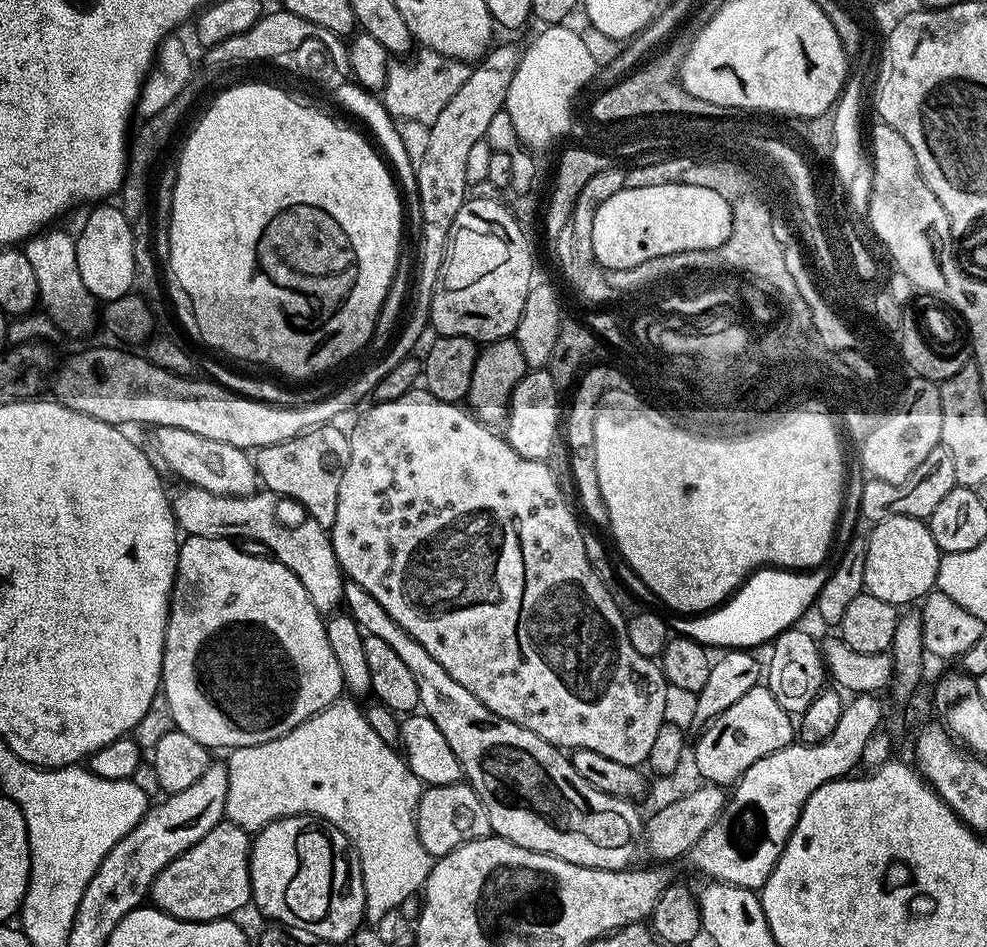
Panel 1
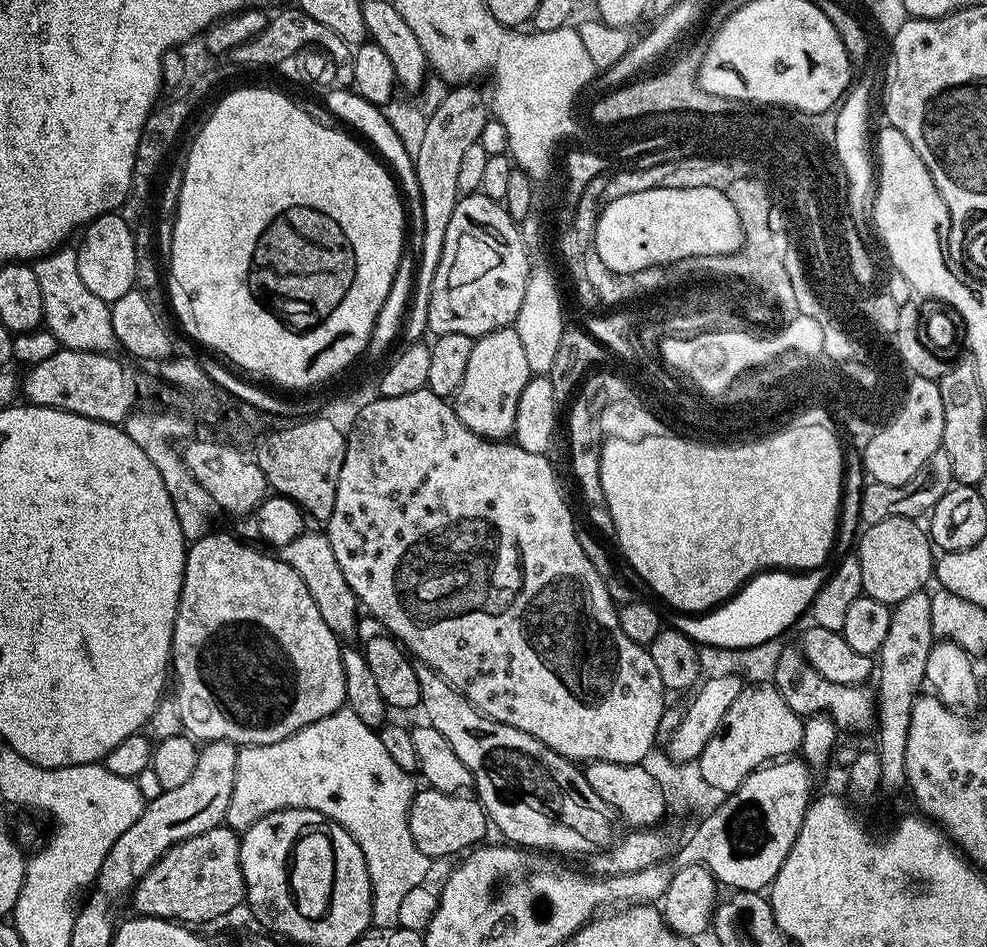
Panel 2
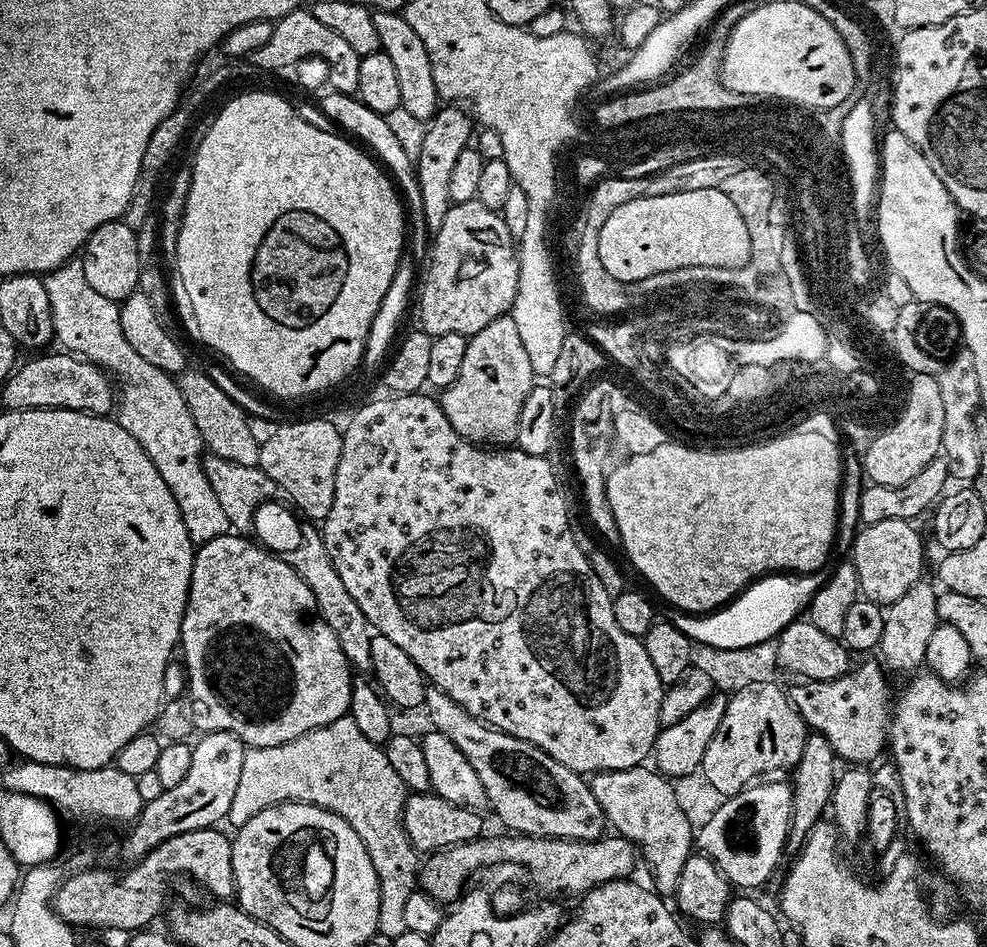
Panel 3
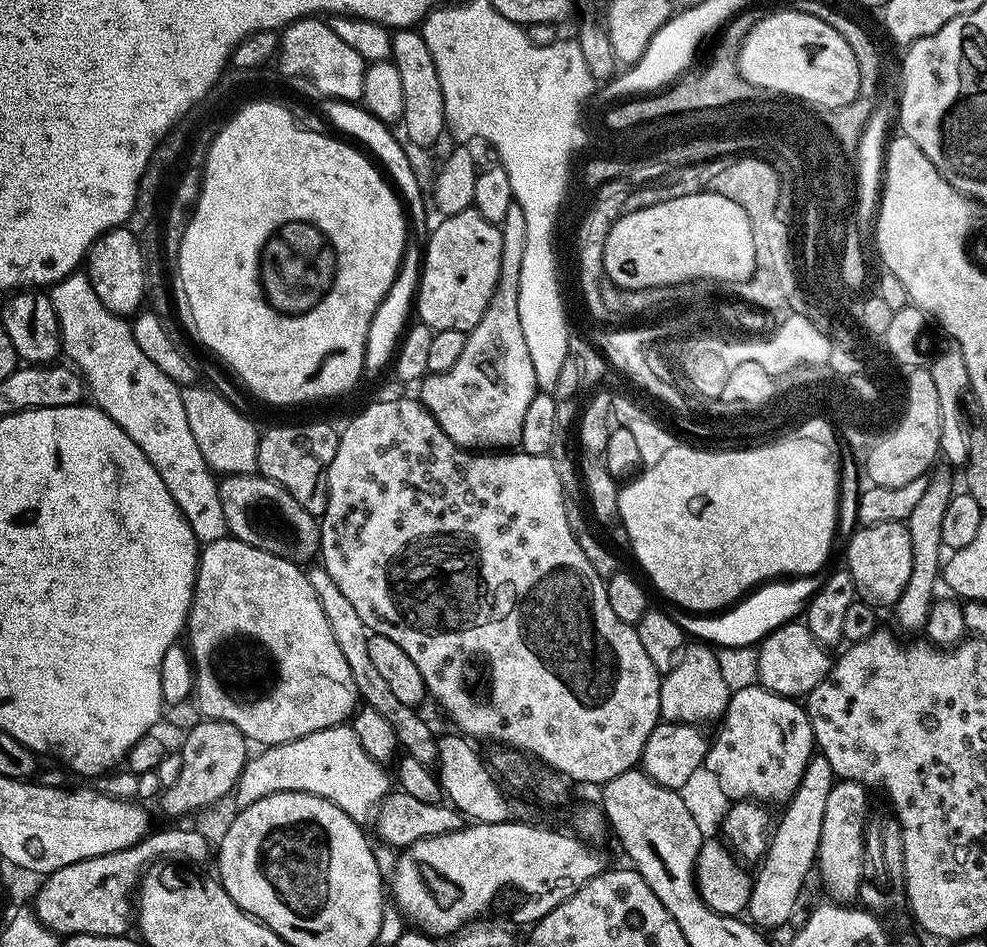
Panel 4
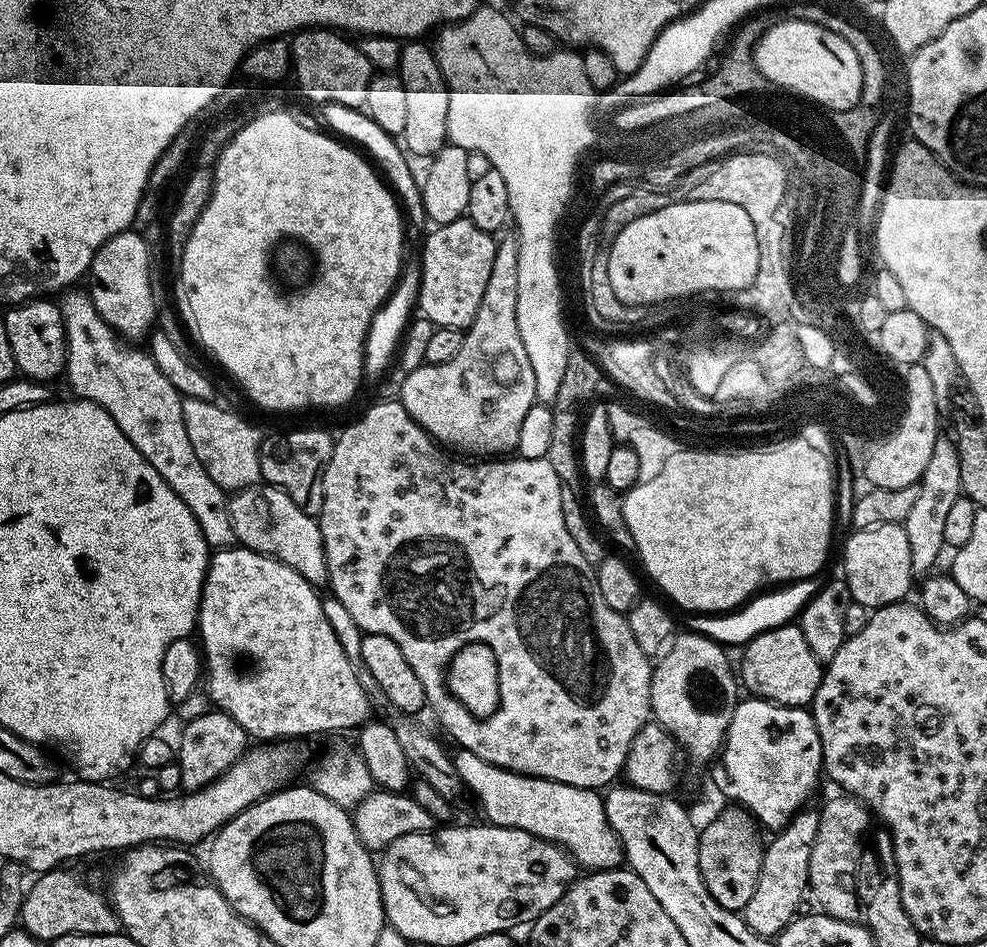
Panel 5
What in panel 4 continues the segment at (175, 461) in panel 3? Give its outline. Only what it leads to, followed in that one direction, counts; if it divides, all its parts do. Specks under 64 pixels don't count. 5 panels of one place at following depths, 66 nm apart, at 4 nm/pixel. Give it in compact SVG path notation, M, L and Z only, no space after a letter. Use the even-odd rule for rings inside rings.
M73 274L58 281L57 284L51 285L50 295L54 310L58 314L63 355L72 359L68 359L71 367L83 377L91 403L101 408L110 418L114 418L114 422L118 422L118 426L122 426L122 430L130 434L134 446L138 446L138 450L146 454L147 460L158 470L166 490L170 490L175 504L186 517L197 541L205 544L225 539L228 527L226 518L223 517L222 500L218 497L219 481L202 457L202 452L198 450L198 442L194 439L190 421L186 418L186 409L182 406L181 387L142 354L141 347L134 340L131 323L104 305L102 298L94 294L94 286L88 281L87 275Z

